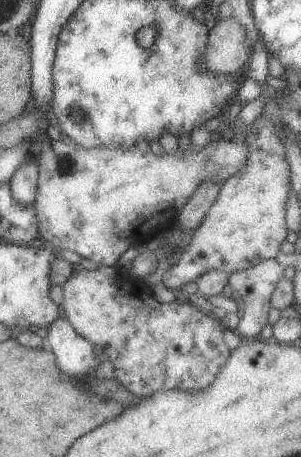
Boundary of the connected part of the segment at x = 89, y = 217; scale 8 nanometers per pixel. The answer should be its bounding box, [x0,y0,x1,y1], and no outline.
[33,126,247,267]

